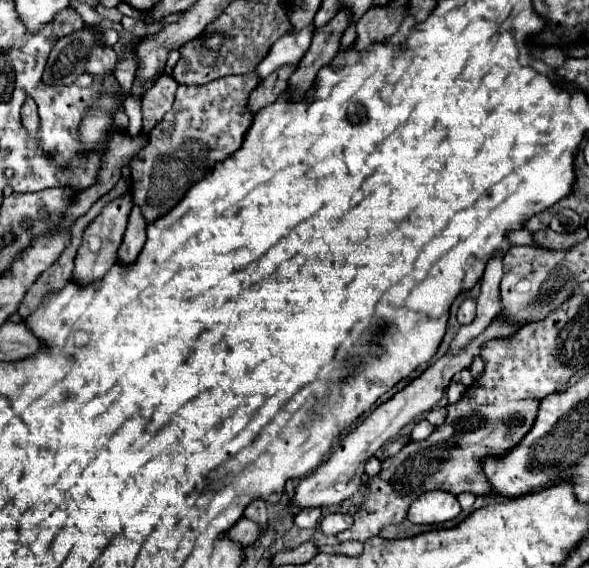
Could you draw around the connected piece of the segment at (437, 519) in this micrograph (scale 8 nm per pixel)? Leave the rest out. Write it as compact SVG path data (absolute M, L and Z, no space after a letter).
M446 491L422 493L408 509L408 521L412 523L444 523L460 513L460 503L456 495Z

